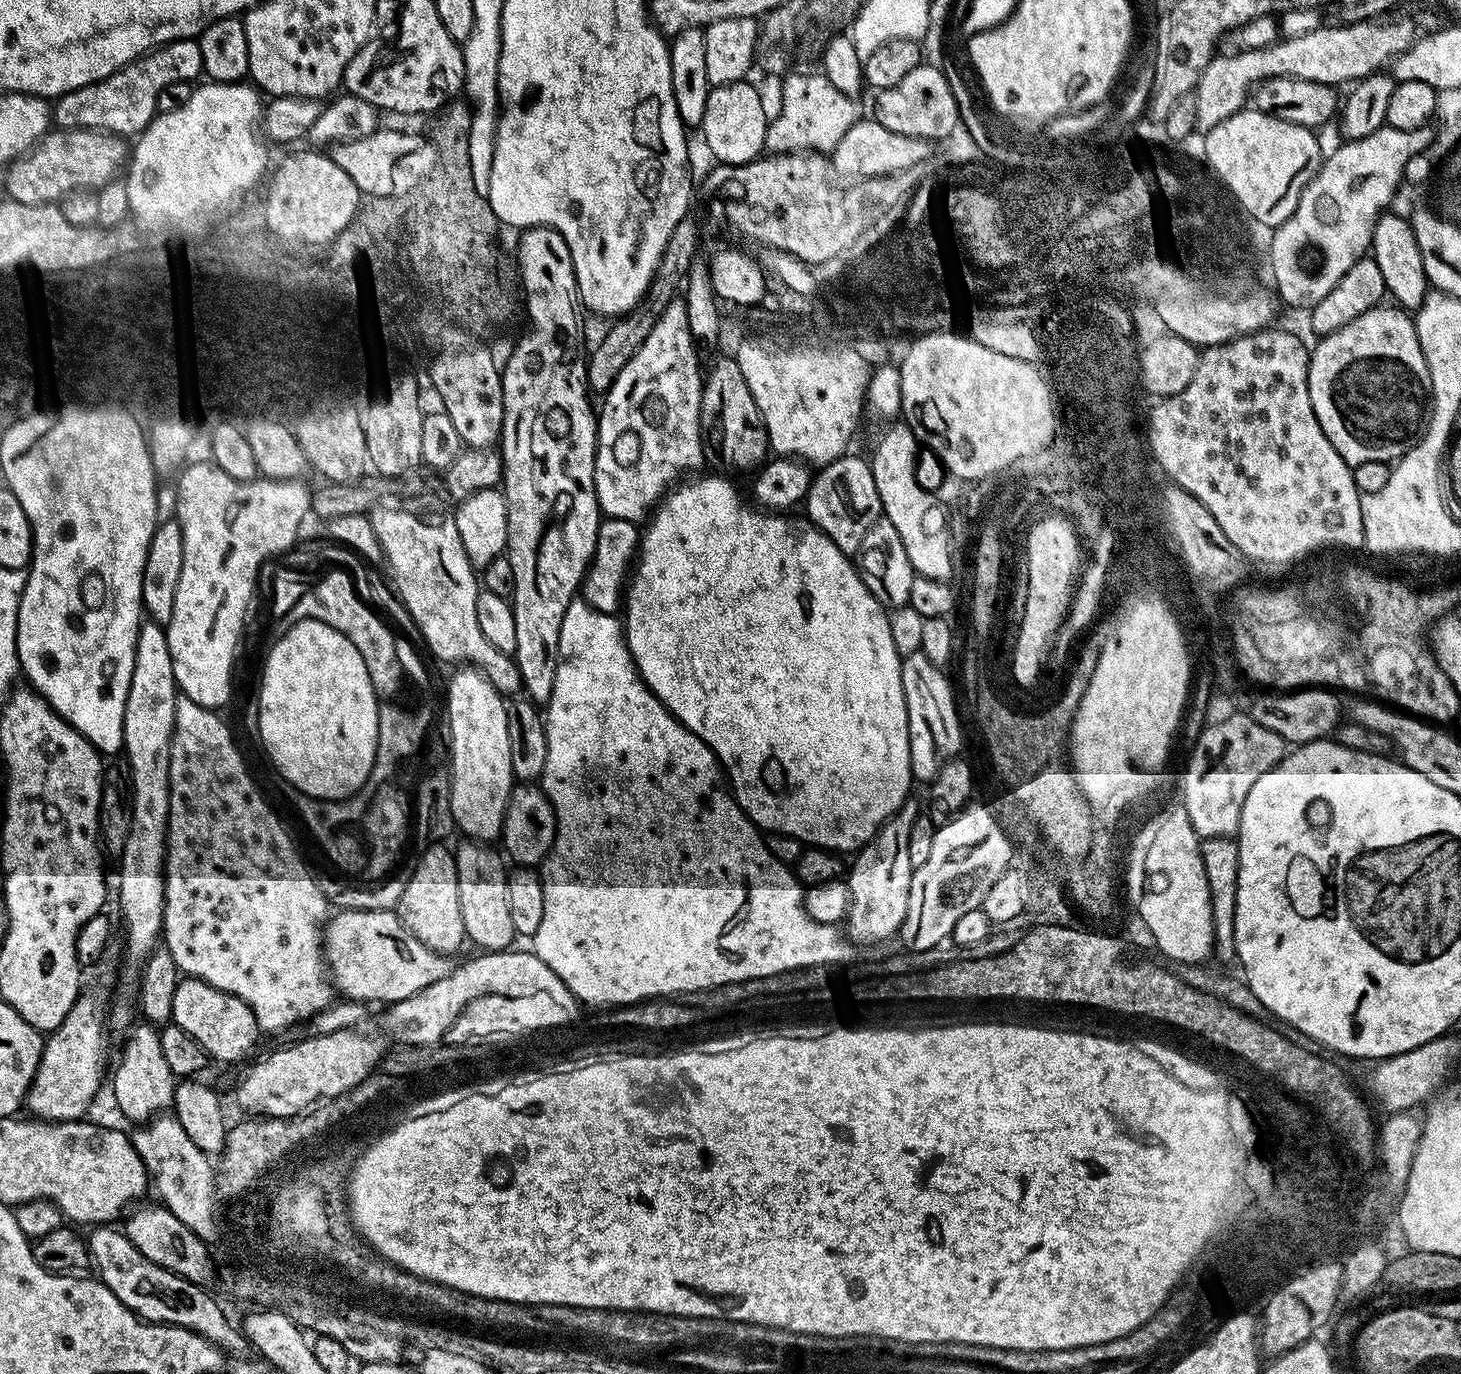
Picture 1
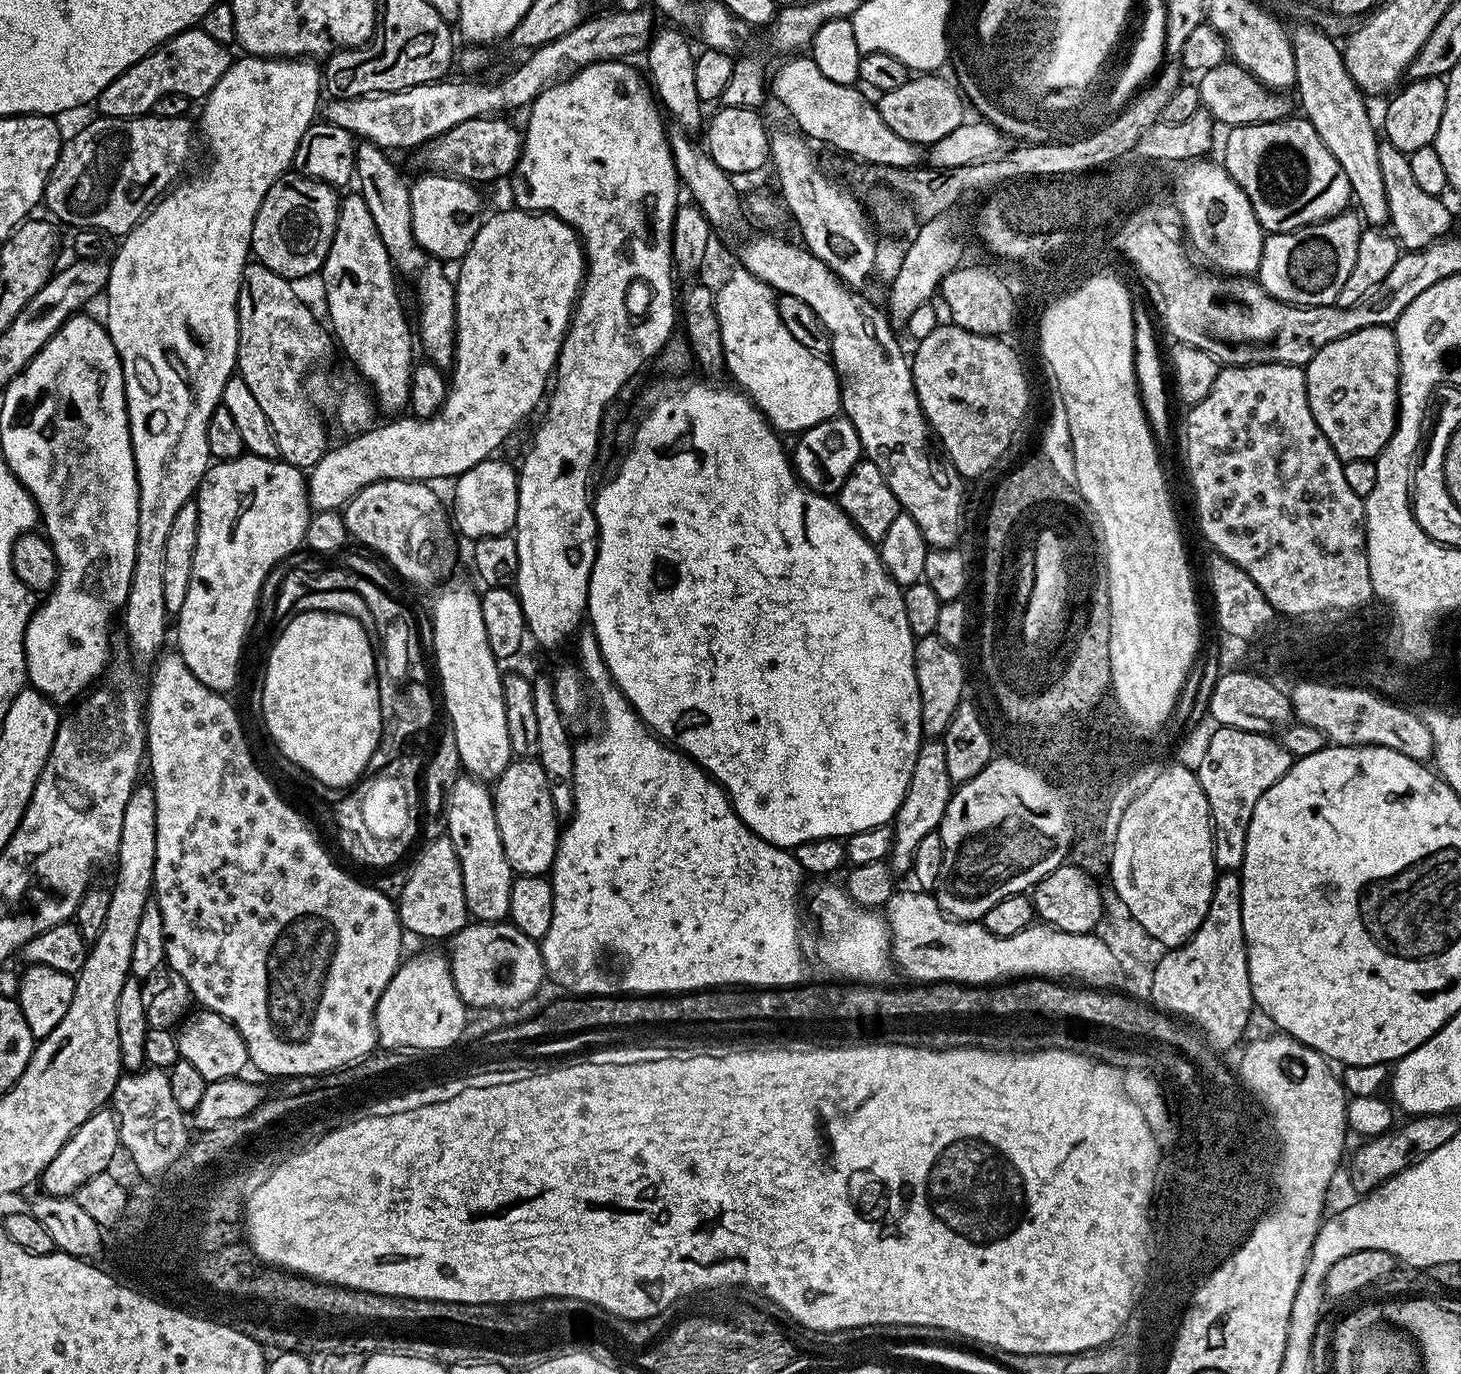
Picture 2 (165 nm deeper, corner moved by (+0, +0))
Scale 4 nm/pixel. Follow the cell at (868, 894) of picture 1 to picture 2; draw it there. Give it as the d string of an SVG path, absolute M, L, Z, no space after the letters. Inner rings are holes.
M936 738L925 739L918 750L918 758L914 758L914 774L910 774L910 786L906 790L902 806L896 811L890 824L892 829L890 868L893 873L911 873L914 850L918 850L918 842L922 842L926 834L939 829L953 791L954 785L950 774L946 774L946 750L943 743Z

